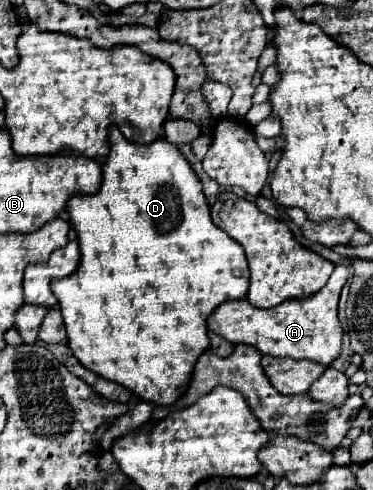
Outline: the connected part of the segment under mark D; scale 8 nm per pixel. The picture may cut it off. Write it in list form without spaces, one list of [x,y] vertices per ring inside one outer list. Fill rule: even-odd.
[[[110,126],[108,138],[110,138],[110,154],[104,158],[104,164],[102,164],[102,184],[100,184],[98,194],[74,194],[66,204],[72,226],[78,234],[80,264],[74,274],[70,274],[64,280],[54,280],[50,284],[50,288],[52,288],[54,296],[58,298],[58,306],[60,306],[64,326],[68,332],[68,346],[72,348],[74,356],[78,358],[78,362],[84,368],[96,372],[102,378],[108,378],[108,380],[114,380],[114,382],[126,386],[142,400],[148,400],[154,404],[172,404],[188,386],[190,370],[194,368],[194,362],[210,346],[210,340],[206,334],[206,318],[210,316],[210,312],[214,312],[214,308],[218,304],[228,302],[228,300],[240,300],[246,296],[250,272],[246,266],[246,256],[242,254],[242,246],[238,246],[238,242],[234,242],[224,230],[214,226],[214,222],[210,218],[208,200],[202,192],[202,182],[198,180],[194,168],[190,166],[190,162],[184,158],[184,154],[180,152],[180,148],[176,144],[168,142],[162,136],[150,144],[126,142],[122,132],[118,130],[118,126]]]

